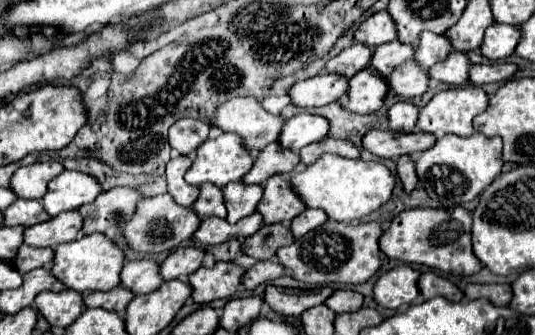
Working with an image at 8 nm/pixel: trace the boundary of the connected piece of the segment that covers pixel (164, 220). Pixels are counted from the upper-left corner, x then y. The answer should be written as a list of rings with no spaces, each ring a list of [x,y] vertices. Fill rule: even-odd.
[[[165,193],[157,197],[147,197],[145,201],[141,201],[141,205],[137,205],[137,213],[133,215],[133,221],[125,225],[123,233],[125,233],[127,243],[133,249],[161,253],[161,251],[171,251],[179,247],[183,241],[191,239],[193,233],[199,229],[199,225],[201,225],[201,217],[191,207],[177,205],[173,197]]]

